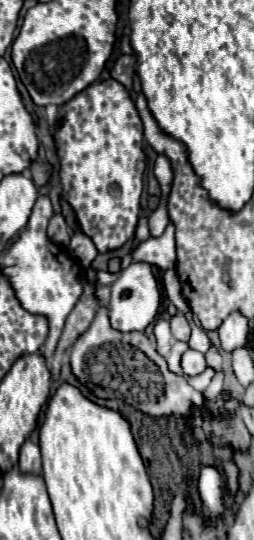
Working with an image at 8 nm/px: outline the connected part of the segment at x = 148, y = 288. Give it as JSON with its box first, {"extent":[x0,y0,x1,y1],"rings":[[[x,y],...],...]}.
{"extent":[108,263,160,333],"rings":[[[132,263],[120,273],[118,281],[112,285],[112,295],[108,305],[110,325],[122,333],[130,333],[130,331],[144,333],[146,327],[156,321],[158,309],[160,309],[160,289],[152,273],[152,267],[148,263]]]}

